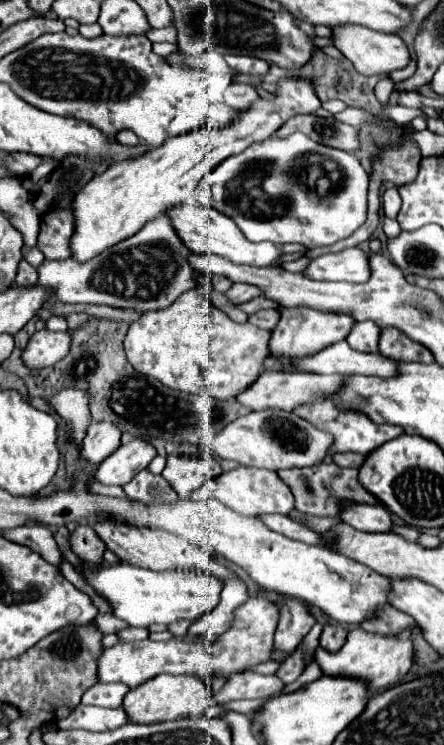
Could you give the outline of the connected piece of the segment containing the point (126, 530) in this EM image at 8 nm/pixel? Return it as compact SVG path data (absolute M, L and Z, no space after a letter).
M99 522L93 526L93 530L101 536L101 540L107 544L111 552L115 552L121 562L129 562L133 566L143 566L149 570L195 570L195 572L207 572L219 578L221 582L229 580L239 580L235 572L231 572L225 564L221 564L215 556L209 556L201 552L199 548L191 546L187 540L177 538L165 530L153 530L153 528L131 528L131 526L121 526L113 522Z

